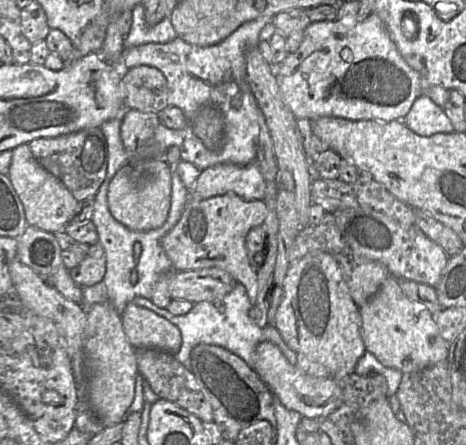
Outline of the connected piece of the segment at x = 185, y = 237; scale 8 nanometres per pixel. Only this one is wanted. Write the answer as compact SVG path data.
M235 194L217 195L203 200L189 198L180 219L161 241L174 270L158 279L150 300L156 306L167 309L172 300L168 286L175 271L218 268L226 271L235 282L243 284L254 305L258 281L248 259L245 238L252 228L263 224L266 215L267 206L263 200L246 200Z

